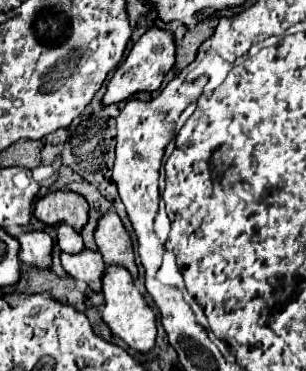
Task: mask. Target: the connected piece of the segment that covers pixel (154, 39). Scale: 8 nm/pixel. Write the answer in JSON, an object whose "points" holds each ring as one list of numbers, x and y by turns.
{"points":[[159,28,147,30,137,40,137,44,131,48,125,62,117,68,115,76,109,80,107,92,103,96,105,104,119,104,123,100,129,100,137,92,155,92,161,86,165,74,171,70,173,64,175,64,175,42,173,42,171,32,159,30]]}

